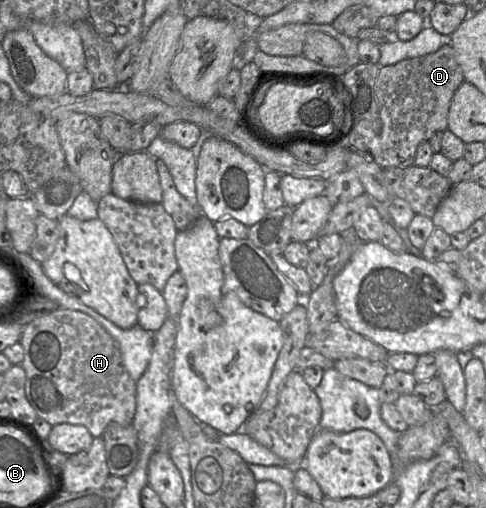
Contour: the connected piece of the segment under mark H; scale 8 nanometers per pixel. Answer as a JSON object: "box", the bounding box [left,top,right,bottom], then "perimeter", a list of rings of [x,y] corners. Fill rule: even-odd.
{"box":[20,308,136,438],"perimeter":[[[59,308],[37,314],[24,326],[20,337],[26,374],[25,395],[38,418],[51,426],[61,423],[85,426],[94,438],[102,437],[110,423],[131,425],[136,411],[136,382],[126,371],[119,344],[92,317],[75,310]]]}

